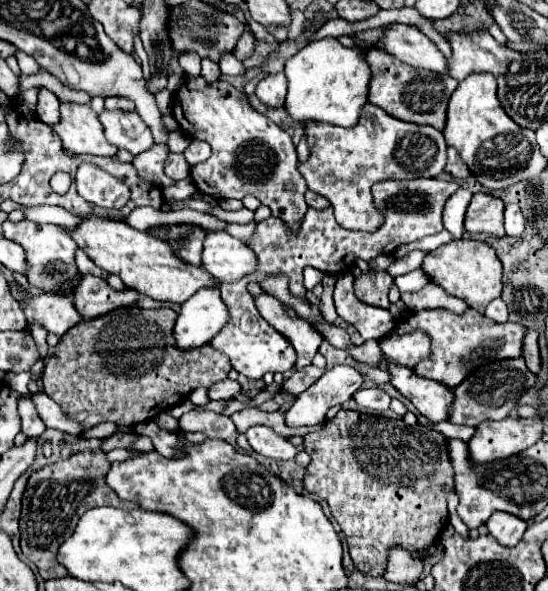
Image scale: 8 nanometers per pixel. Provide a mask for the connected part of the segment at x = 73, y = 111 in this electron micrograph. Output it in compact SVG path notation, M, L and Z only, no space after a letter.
M63 103L61 105L61 123L53 127L61 137L63 147L69 153L89 153L101 157L115 157L117 147L111 145L103 135L103 125L97 119L97 113L89 105Z

